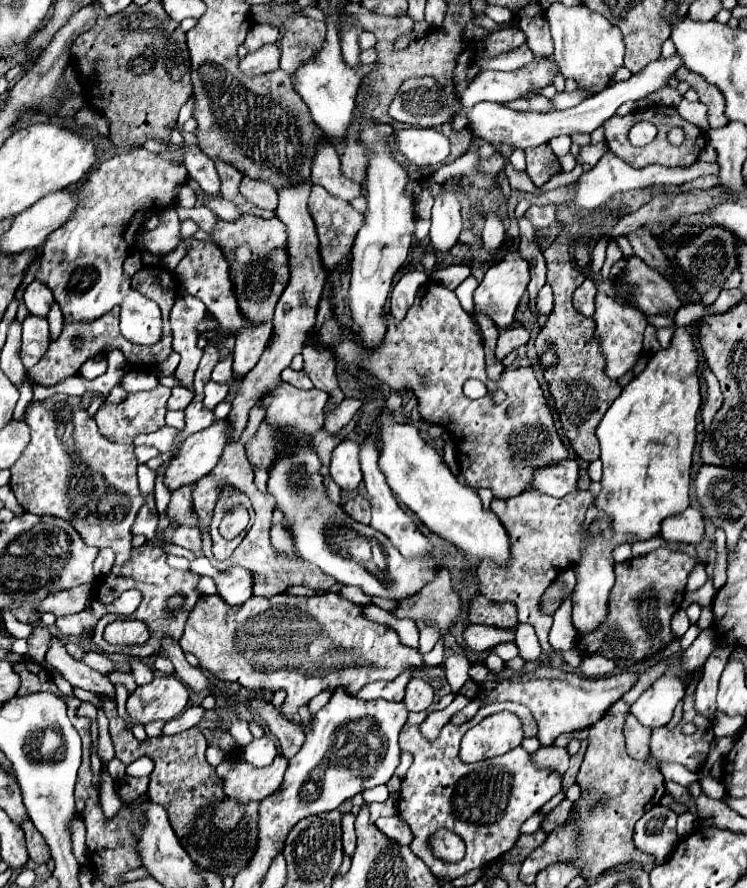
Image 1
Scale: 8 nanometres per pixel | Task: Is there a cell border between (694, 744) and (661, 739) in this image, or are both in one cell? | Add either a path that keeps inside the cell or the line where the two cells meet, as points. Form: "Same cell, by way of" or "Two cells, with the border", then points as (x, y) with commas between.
Same cell, by way of (677, 750)

